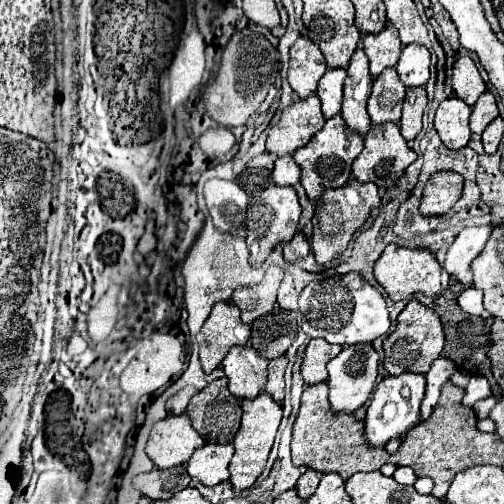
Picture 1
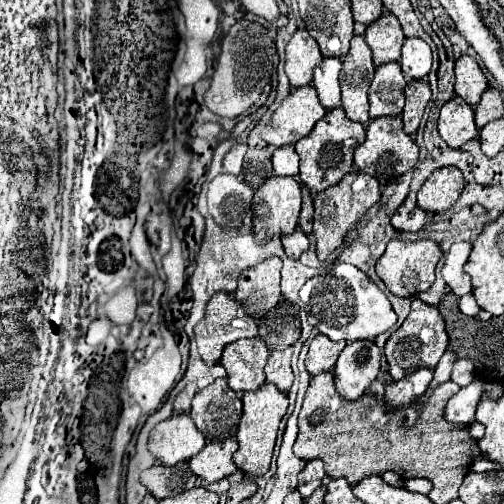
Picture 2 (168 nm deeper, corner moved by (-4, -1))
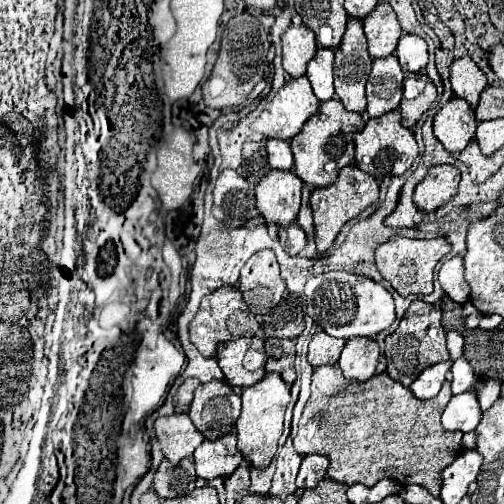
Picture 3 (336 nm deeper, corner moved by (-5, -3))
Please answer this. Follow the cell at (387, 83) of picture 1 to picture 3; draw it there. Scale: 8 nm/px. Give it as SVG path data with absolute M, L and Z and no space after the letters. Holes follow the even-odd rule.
M395 56L373 60L373 70L371 70L371 76L367 80L367 114L371 118L379 118L383 114L395 110L399 106L399 102L403 100L401 84L403 84L403 70L401 70Z

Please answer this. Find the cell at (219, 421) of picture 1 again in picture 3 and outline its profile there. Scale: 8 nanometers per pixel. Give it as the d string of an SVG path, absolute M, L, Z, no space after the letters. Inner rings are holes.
M211 380L195 390L189 418L207 440L219 440L235 432L241 410L241 394L225 380Z

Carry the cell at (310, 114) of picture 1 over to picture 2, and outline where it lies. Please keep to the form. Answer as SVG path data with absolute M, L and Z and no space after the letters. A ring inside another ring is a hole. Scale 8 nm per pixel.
M302 86L290 92L278 110L272 114L268 126L262 128L260 136L274 148L296 144L302 136L310 134L314 124L326 114L326 108L320 104L314 86Z

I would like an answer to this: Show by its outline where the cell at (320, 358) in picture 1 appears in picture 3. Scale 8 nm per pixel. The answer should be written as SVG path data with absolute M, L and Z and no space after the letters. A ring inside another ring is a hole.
M317 332L309 342L307 360L313 368L325 366L325 364L335 364L339 360L343 346L345 346L345 340L333 338L327 332Z

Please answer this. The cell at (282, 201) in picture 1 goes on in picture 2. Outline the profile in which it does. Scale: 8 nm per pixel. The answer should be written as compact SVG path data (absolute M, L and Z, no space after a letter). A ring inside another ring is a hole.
M272 176L256 192L252 200L254 234L264 244L274 234L290 234L300 214L300 182L292 176Z

